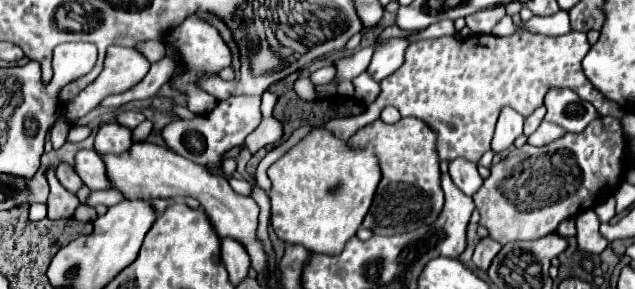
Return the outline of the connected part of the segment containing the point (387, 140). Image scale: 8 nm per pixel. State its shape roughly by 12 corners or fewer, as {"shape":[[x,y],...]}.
{"shape":[[416,117],[358,129],[380,185],[362,227],[398,235],[442,211],[434,131]]}

